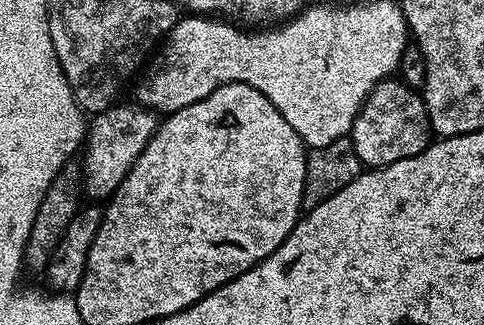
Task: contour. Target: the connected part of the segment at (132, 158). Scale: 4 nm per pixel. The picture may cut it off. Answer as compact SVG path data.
M113 103L101 113L91 114L86 125L86 136L82 146L82 193L85 198L96 203L107 202L112 193L126 179L130 167L142 155L149 139L156 134L158 117L153 110L139 104L120 105Z

